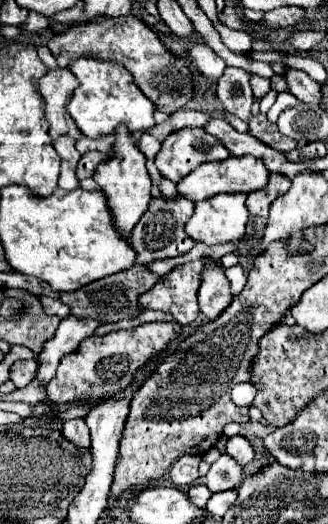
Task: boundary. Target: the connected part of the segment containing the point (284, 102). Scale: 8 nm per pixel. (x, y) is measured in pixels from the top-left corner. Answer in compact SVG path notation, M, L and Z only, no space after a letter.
M283 92L283 94L277 96L275 104L273 104L271 110L267 112L267 118L271 118L271 122L277 122L279 114L281 114L285 108L293 108L293 106L297 106L297 104L301 104L301 102L299 102L291 92Z

